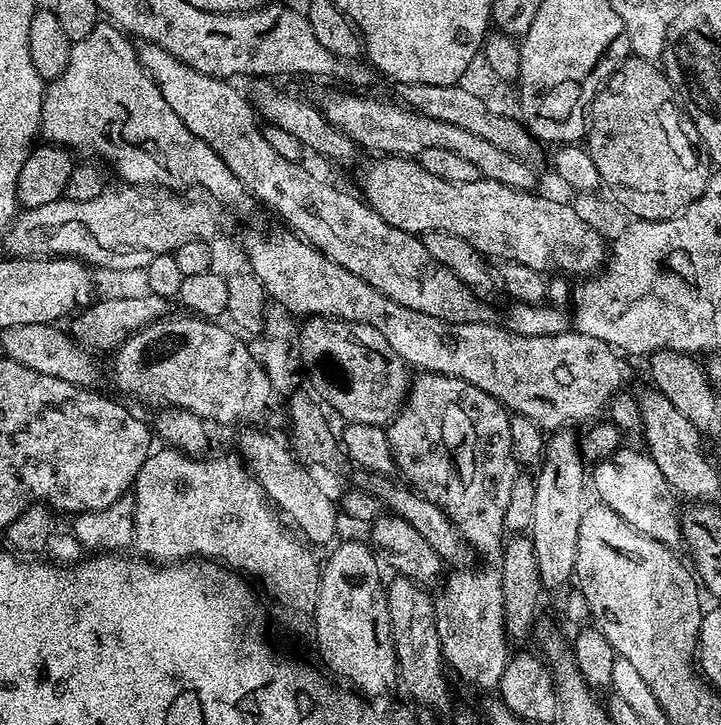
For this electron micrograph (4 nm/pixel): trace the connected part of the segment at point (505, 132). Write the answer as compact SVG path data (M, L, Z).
M401 84L398 91L399 103L405 108L422 114L426 118L438 118L442 122L450 122L454 126L462 126L462 130L470 130L470 134L478 134L478 138L486 138L494 146L506 150L506 154L518 156L522 160L535 161L535 156L542 148L541 141L532 135L531 131L523 123L517 121L517 117L494 114L486 108L482 99L476 98L469 91L460 88L459 84L450 86L430 86L429 84Z

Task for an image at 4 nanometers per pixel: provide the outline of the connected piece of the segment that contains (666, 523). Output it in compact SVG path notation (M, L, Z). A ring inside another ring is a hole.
M617 447L609 461L604 461L590 472L590 484L600 495L599 503L620 515L636 530L666 547L679 549L682 544L682 508L676 505L677 493L666 482L658 462L647 451Z

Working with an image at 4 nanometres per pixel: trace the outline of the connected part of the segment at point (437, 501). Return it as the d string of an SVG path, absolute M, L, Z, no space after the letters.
M420 372L417 377L417 380L415 377L411 381L408 399L403 406L403 411L412 412L412 416L401 414L386 428L389 448L399 475L404 475L409 480L407 483L419 495L448 517L449 522L464 537L464 543L469 549L477 548L486 559L499 561L506 544L508 508L518 475L509 409L465 380L437 372Z

